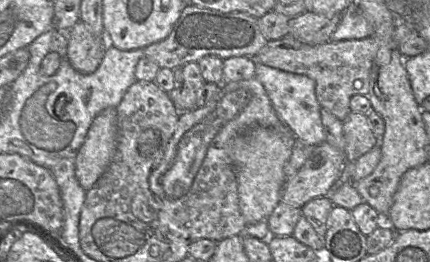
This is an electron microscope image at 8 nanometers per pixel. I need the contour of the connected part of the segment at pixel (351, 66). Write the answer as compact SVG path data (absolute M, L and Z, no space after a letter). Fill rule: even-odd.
M287 35L281 39L268 41L260 52L253 57L253 60L255 63L259 62L282 71L304 75L312 79L315 82L315 93L320 106L343 122L348 114L351 113L350 99L354 95L367 96L369 93L371 68L377 51L378 41L373 36L365 39L339 42L329 41L323 44L309 45Z

